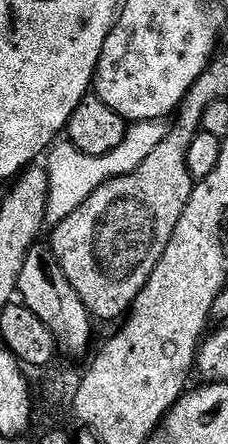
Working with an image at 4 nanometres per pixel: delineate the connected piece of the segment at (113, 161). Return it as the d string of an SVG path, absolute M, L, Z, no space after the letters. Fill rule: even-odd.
M135 121L125 130L123 143L115 147L115 151L107 151L107 155L87 155L79 151L67 139L61 139L48 150L47 168L49 171L49 198L47 199L46 222L50 226L58 225L71 211L75 211L103 183L116 177L127 175L139 167L163 143L169 134L169 125L165 121Z

